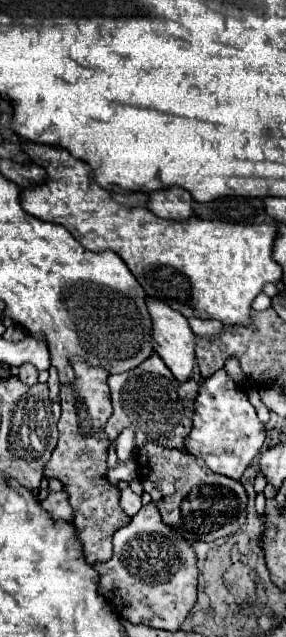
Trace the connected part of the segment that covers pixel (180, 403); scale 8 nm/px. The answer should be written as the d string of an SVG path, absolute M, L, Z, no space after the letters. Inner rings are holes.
M152 354L146 362L142 362L142 366L130 370L130 372L110 374L108 386L112 392L112 408L114 408L112 416L108 418L108 422L104 426L108 444L112 444L124 428L136 428L134 430L136 448L144 446L150 438L166 448L184 450L184 438L192 430L194 400L198 396L198 384L194 380L188 380L184 384L174 382L174 374L166 368L162 358L158 354Z

